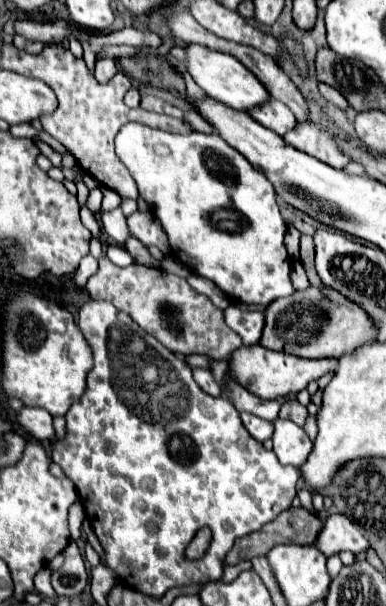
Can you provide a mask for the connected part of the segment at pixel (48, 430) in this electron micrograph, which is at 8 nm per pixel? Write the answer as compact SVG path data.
M24 407L18 413L18 423L34 437L34 439L54 439L54 427L52 427L52 415L46 409L38 409L38 407Z

